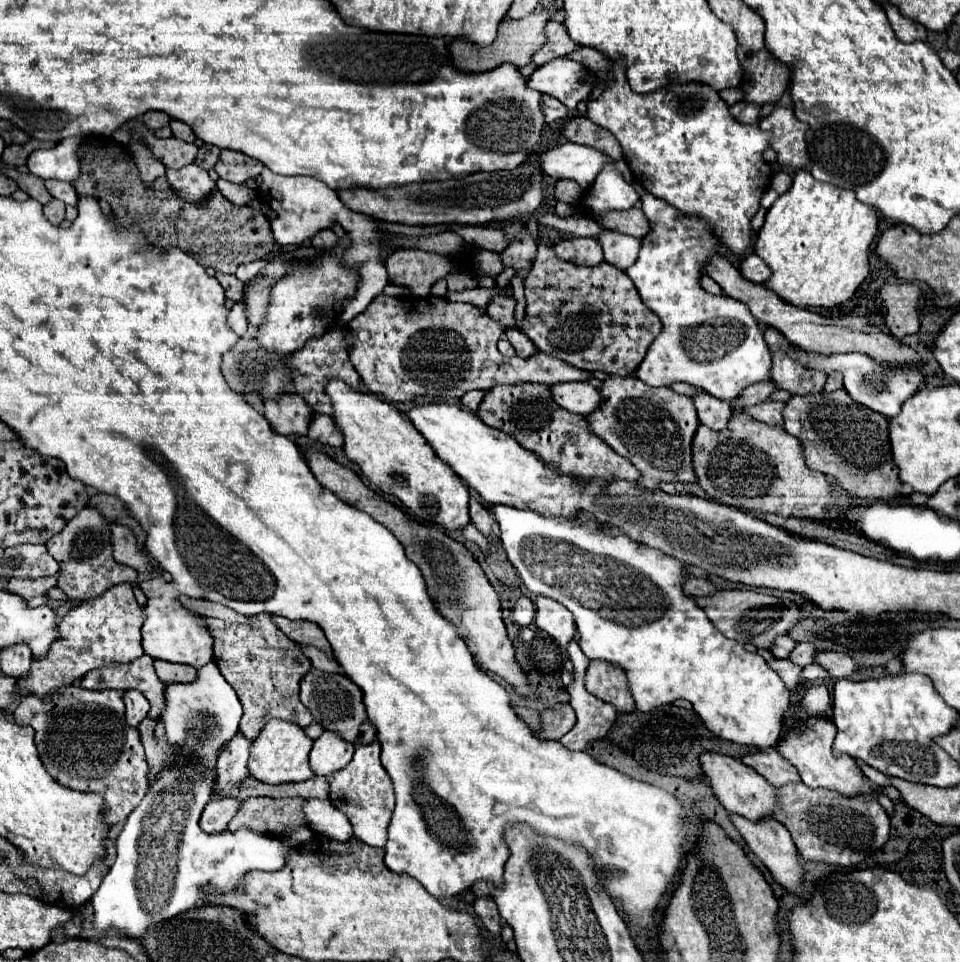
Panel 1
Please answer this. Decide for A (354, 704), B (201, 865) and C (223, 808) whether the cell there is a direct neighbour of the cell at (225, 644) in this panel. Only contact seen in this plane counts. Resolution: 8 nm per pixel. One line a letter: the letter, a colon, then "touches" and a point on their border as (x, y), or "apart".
A: touches (299, 696)
B: touches (241, 705)
C: apart

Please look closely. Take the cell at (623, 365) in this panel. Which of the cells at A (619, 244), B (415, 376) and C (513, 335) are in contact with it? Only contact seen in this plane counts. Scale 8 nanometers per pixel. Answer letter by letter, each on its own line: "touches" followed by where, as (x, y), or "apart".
A: touches (613, 265)
B: touches (565, 361)
C: touches (525, 335)

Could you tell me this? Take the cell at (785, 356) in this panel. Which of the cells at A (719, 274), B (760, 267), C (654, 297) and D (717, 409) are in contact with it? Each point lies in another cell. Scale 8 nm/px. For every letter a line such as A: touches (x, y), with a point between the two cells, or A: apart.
A: touches (783, 334)
B: apart
C: touches (769, 352)
D: apart

